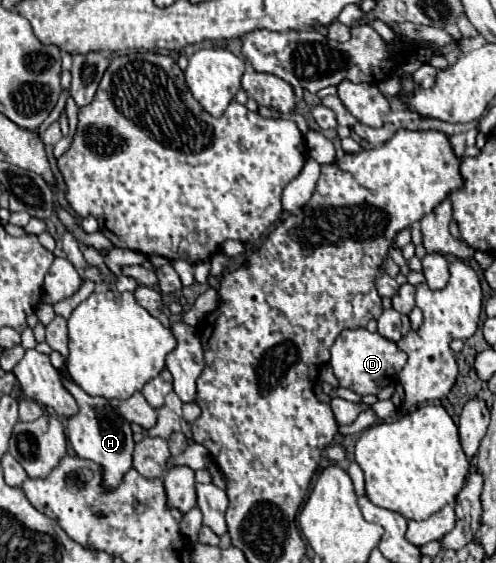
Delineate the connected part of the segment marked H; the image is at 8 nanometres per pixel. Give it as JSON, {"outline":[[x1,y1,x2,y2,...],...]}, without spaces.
{"outline":[[64,379,66,389,74,395,78,401,80,413,68,419,68,441,78,457,90,459,102,467,102,487,104,491,118,489,122,477,132,469,132,453,134,453,134,441,132,431,128,427,128,421,122,419,104,397,92,397,86,391,82,391,78,385]]}

